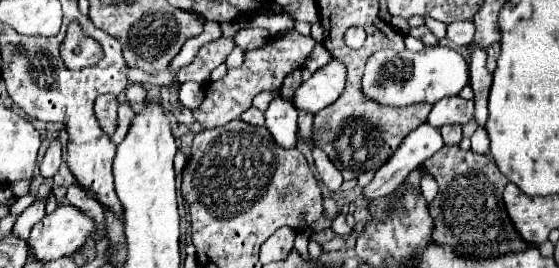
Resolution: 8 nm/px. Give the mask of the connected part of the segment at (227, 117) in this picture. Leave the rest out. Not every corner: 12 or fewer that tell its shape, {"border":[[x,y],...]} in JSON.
{"border":[[299,32],[247,52],[241,68],[205,86],[193,112],[203,128],[223,126],[263,90],[309,58]]}

